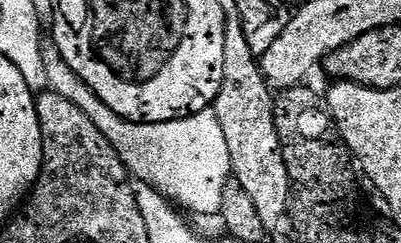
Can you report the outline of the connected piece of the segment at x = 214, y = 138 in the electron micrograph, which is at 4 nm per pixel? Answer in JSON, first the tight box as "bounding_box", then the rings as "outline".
{"bounding_box":[41,42,233,216],"outline":[[[42,42],[41,52],[43,53],[43,69],[47,69],[48,90],[59,93],[59,97],[67,97],[67,101],[79,105],[79,109],[83,109],[83,113],[87,113],[87,117],[95,121],[99,133],[103,133],[103,137],[111,141],[111,145],[121,156],[121,160],[125,162],[125,168],[129,170],[134,180],[149,184],[150,187],[154,187],[156,191],[160,191],[162,195],[176,204],[190,203],[201,215],[216,216],[220,212],[223,203],[223,189],[233,174],[233,166],[231,165],[231,153],[227,153],[227,140],[223,138],[223,125],[219,125],[216,110],[200,111],[166,123],[131,123],[119,113],[112,111],[62,61],[59,49],[53,42]]]}

